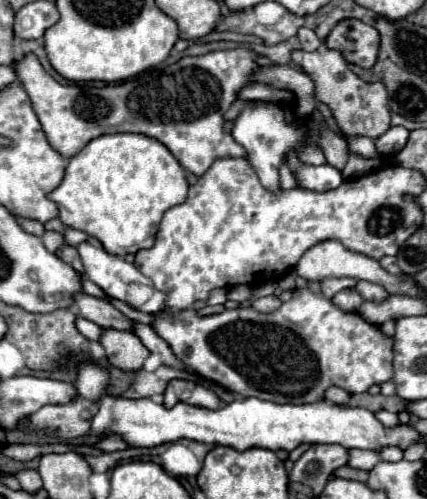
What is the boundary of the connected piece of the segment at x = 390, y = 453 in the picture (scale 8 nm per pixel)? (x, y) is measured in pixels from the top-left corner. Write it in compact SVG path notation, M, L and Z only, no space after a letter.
M382 447L382 449L378 451L378 455L380 455L380 459L384 459L384 461L400 461L400 459L404 457L404 451L402 451L400 447Z

